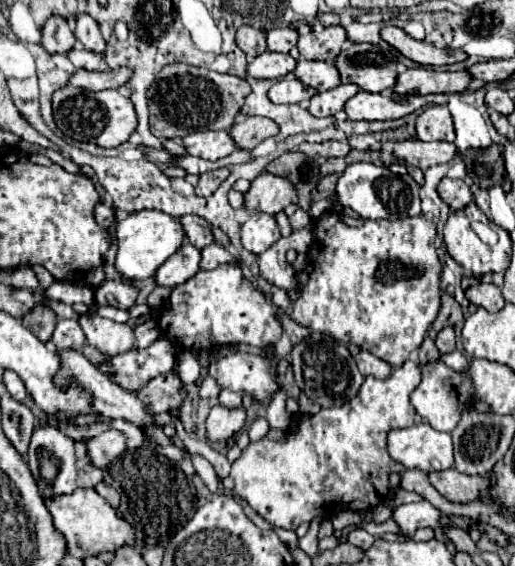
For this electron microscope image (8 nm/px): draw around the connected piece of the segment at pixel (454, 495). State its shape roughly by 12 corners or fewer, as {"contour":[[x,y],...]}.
{"contour":[[456,467],[430,471],[440,495],[458,503],[478,501],[490,475],[470,477]]}

